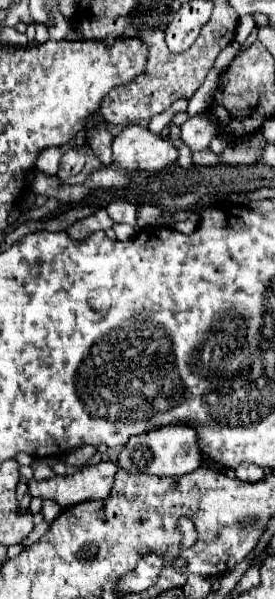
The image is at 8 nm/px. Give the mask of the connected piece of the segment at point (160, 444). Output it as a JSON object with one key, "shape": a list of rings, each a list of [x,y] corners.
{"shape":[[[170,425],[160,427],[136,437],[130,437],[122,453],[118,455],[118,467],[130,473],[146,473],[158,477],[172,477],[172,475],[186,475],[192,473],[202,465],[202,455],[198,449],[196,431],[188,425]]]}

